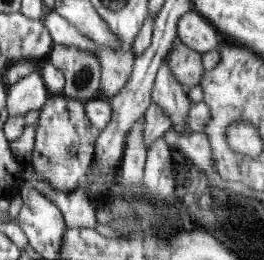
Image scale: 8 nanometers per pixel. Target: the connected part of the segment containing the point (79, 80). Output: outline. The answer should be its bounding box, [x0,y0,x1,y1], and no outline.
[47,44,102,102]

